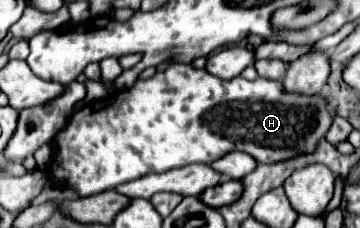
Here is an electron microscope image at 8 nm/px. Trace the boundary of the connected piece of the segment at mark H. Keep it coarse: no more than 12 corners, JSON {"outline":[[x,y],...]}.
{"outline":[[173,64],[77,110],[51,174],[91,196],[231,150],[315,152],[323,94]]}

